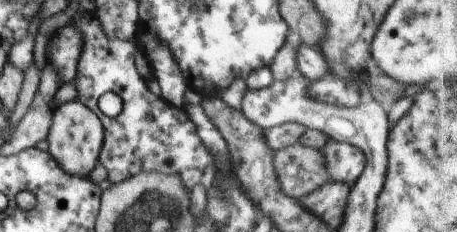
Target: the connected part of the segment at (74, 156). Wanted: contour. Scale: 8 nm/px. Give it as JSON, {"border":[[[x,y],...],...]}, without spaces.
{"border":[[[76,99],[59,105],[58,109],[54,111],[47,141],[49,145],[47,152],[54,157],[58,167],[64,169],[72,177],[81,177],[88,180],[102,151],[104,128],[97,114]]]}

